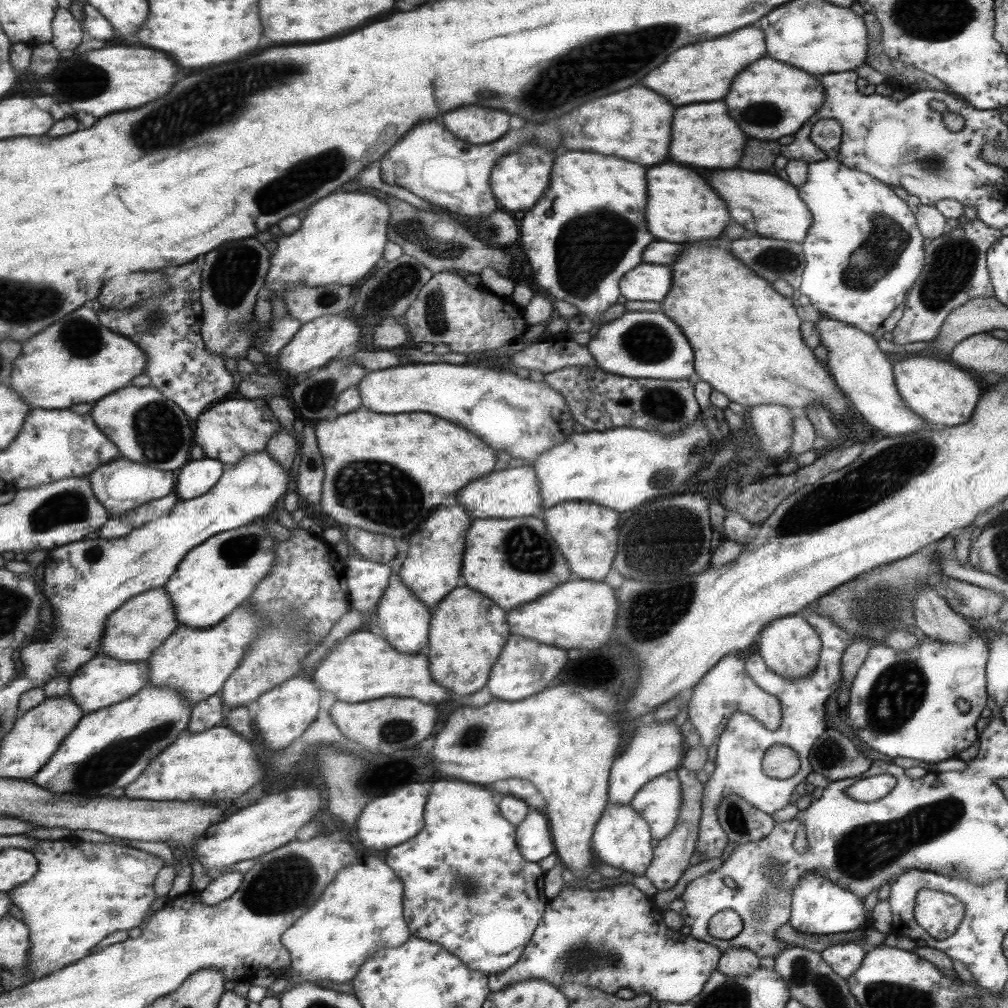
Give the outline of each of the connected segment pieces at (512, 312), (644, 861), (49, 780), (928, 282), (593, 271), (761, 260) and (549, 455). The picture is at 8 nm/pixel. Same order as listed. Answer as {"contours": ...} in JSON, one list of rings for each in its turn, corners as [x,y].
{"contours":[[[[450,272],[433,275],[408,308],[403,323],[408,326],[414,341],[446,344],[450,352],[460,354],[482,353],[508,346],[529,328],[520,305],[510,302],[510,298],[498,298],[484,288],[470,288],[462,276]]],[[[610,804],[606,807],[602,819],[598,821],[592,843],[596,856],[600,857],[598,863],[610,864],[622,868],[623,871],[633,872],[635,878],[644,876],[652,864],[655,856],[652,839],[651,825],[640,813],[630,805]]],[[[150,682],[128,700],[86,715],[44,771],[32,781],[52,792],[84,797],[106,797],[118,788],[126,789],[140,777],[150,760],[190,726],[192,708],[176,690]]],[[[976,218],[968,220],[954,230],[947,229],[938,238],[928,239],[926,264],[907,295],[902,312],[904,316],[891,332],[894,335],[891,344],[898,346],[914,346],[922,342],[927,344],[940,335],[941,327],[952,310],[964,306],[974,298],[994,299],[995,288],[991,284],[987,268],[987,253],[1000,238],[1002,238],[1000,229],[992,228]]],[[[566,152],[555,162],[551,186],[544,194],[544,200],[528,210],[521,220],[523,234],[520,242],[528,255],[538,286],[556,300],[576,306],[579,314],[592,319],[594,325],[602,324],[602,312],[614,306],[620,298],[618,282],[644,263],[644,248],[656,241],[646,228],[646,170],[640,164],[596,152]]],[[[766,237],[742,238],[732,242],[729,252],[764,280],[785,280],[796,293],[805,270],[803,246],[796,242]]],[[[700,414],[684,430],[676,434],[668,434],[668,436],[660,432],[648,432],[644,428],[630,427],[614,428],[608,432],[572,433],[564,443],[540,454],[531,465],[539,478],[544,510],[560,502],[580,500],[580,502],[594,502],[594,504],[612,508],[616,512],[626,512],[652,498],[672,497],[674,490],[677,490],[680,484],[688,482],[687,478],[695,480],[698,471],[704,468],[705,461],[702,456],[696,455],[695,450],[708,448],[712,441],[714,442],[712,432],[708,432],[708,426],[704,424],[704,418]]]]}

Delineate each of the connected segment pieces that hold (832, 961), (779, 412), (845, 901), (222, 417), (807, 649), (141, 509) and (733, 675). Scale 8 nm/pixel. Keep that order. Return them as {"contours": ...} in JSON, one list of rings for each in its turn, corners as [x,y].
{"contours":[[[[854,941],[832,945],[822,952],[823,959],[846,980],[863,966],[866,954],[862,949],[862,944]]],[[[774,404],[749,408],[750,424],[760,439],[763,454],[774,460],[792,446],[792,410]]],[[[806,874],[794,887],[789,924],[798,932],[804,934],[852,932],[852,930],[862,928],[870,918],[872,914],[866,912],[864,898],[840,887],[829,878],[824,878],[819,874]]],[[[228,399],[215,404],[196,418],[195,441],[196,445],[202,448],[204,456],[218,459],[227,466],[240,462],[240,459],[246,455],[264,451],[272,435],[280,431],[282,431],[282,424],[265,399]]],[[[788,615],[772,621],[764,633],[760,633],[758,654],[764,659],[767,667],[784,679],[800,679],[810,675],[820,662],[822,640],[819,633],[807,620],[795,615]]],[[[173,493],[164,496],[164,498],[141,504],[121,517],[111,518],[101,529],[100,537],[110,540],[129,536],[134,530],[141,528],[140,526],[143,524],[168,515],[179,501],[179,496]]],[[[728,654],[720,659],[714,668],[711,668],[698,684],[688,693],[690,698],[687,702],[688,720],[694,725],[700,735],[700,746],[712,747],[716,738],[724,733],[728,726],[728,719],[736,711],[742,711],[752,715],[772,732],[777,731],[782,724],[782,708],[779,700],[764,692],[763,688],[752,680],[747,672],[746,662],[742,662],[737,654]]]]}

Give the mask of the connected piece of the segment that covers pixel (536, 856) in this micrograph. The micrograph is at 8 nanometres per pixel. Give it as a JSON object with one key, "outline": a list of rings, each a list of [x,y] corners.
{"outline":[[[530,810],[526,819],[516,826],[516,840],[518,840],[520,852],[528,862],[538,863],[555,852],[550,824],[538,811]]]}

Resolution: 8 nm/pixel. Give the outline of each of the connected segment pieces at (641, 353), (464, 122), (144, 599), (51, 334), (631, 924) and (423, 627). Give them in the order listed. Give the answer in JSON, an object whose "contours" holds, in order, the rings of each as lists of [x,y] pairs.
{"contours":[[[[662,310],[656,312],[634,311],[628,312],[618,318],[610,321],[598,330],[591,337],[587,344],[588,349],[595,357],[601,370],[618,376],[628,378],[649,378],[649,379],[666,379],[682,380],[695,377],[695,360],[694,353],[690,343],[686,340],[682,329],[668,317]]],[[[464,106],[444,114],[444,124],[470,144],[488,144],[506,135],[510,114],[480,106]]],[[[163,587],[143,592],[128,599],[128,602],[108,619],[106,627],[108,631],[104,637],[104,650],[101,654],[108,654],[116,660],[128,660],[128,662],[149,660],[155,648],[170,638],[178,630],[179,625],[179,621],[176,620],[175,605]]],[[[80,308],[74,314],[67,315],[64,320],[60,320],[58,324],[54,324],[52,328],[44,330],[42,334],[26,342],[24,356],[16,362],[16,370],[12,376],[12,388],[16,393],[20,392],[20,396],[34,408],[66,410],[76,404],[94,402],[94,400],[98,402],[112,392],[127,388],[128,382],[134,376],[146,372],[147,366],[147,353],[135,341],[128,340],[123,333],[114,334],[112,329],[103,324],[96,310]]],[[[632,883],[592,892],[564,887],[556,898],[550,900],[543,920],[540,920],[539,927],[519,962],[507,971],[491,974],[490,989],[498,991],[514,983],[538,977],[556,987],[566,983],[582,983],[613,995],[619,988],[631,988],[636,995],[648,993],[658,1002],[666,1000],[676,1005],[686,1004],[704,990],[721,958],[723,952],[716,945],[670,929],[664,923],[664,910],[655,905],[654,897],[641,892]]],[[[392,573],[390,575],[388,588],[384,591],[378,610],[374,614],[374,624],[370,626],[378,626],[380,634],[392,648],[396,648],[398,652],[404,654],[419,654],[425,651],[428,640],[431,638],[430,630],[430,610],[424,602],[420,602],[414,592],[410,588],[406,588],[406,584],[400,580],[400,576]]]]}

